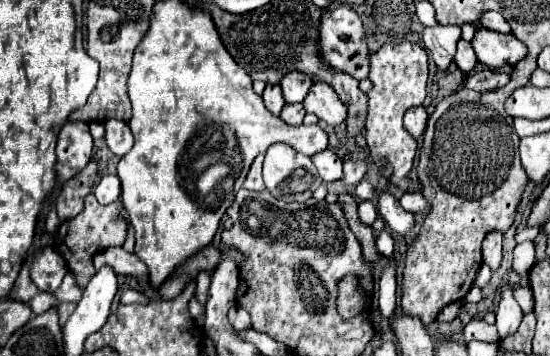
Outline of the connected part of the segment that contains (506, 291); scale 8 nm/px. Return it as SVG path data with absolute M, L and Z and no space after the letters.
M506 283L500 287L500 303L498 303L498 315L496 315L496 327L500 339L514 333L522 321L524 313L520 305L514 299L514 287L512 283Z

